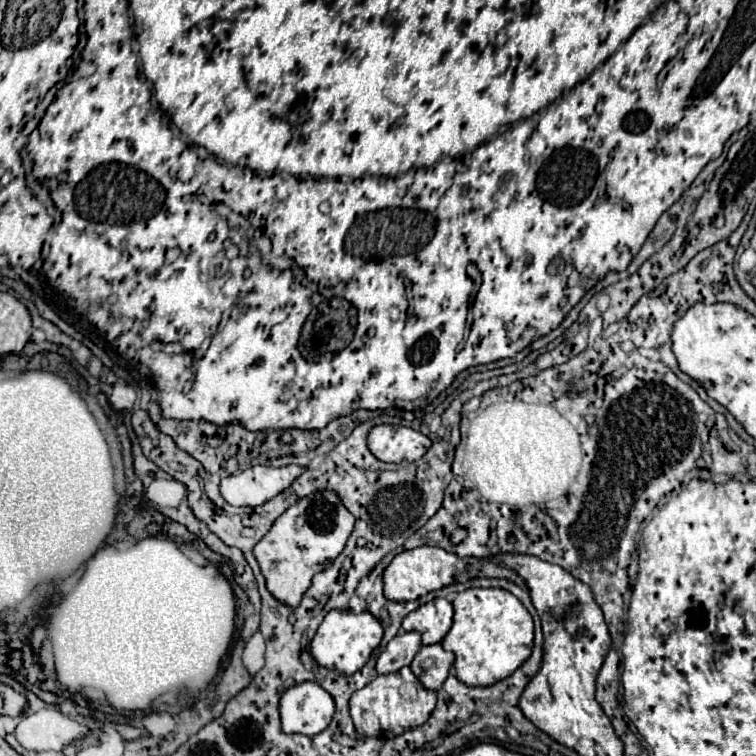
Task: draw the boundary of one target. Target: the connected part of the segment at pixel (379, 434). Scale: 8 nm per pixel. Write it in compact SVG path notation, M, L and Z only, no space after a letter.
M379 424L369 430L367 446L381 462L415 462L429 450L431 440L413 428Z

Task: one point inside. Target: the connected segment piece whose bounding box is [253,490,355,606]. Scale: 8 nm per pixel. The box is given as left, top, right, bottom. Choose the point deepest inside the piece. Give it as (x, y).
(308, 536)

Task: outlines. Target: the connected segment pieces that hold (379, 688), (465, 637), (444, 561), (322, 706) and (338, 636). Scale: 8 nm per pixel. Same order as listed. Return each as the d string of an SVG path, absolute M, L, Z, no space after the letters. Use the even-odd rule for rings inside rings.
M409 666L393 672L393 674L379 674L375 676L365 688L357 690L351 700L351 718L359 734L377 736L377 738L395 738L411 728L417 728L429 720L437 704L437 692L427 690L411 672Z
M467 588L455 596L453 610L453 626L441 640L441 646L455 652L455 674L461 682L469 686L491 686L493 682L513 674L529 658L533 648L533 620L519 598L511 592L503 588Z
M419 546L413 550L405 550L397 554L391 564L383 572L383 592L387 600L393 602L409 602L417 600L419 596L425 596L433 590L439 590L443 586L465 582L471 578L471 568L477 564L475 558L461 558L457 554L445 552L437 546Z
M301 682L281 696L281 728L285 734L315 736L335 714L335 702L317 682Z
M331 610L323 618L321 626L317 628L317 634L311 642L311 654L317 660L317 664L323 668L337 670L341 674L355 674L357 670L361 670L367 664L371 652L379 646L381 638L383 638L381 624L369 612L353 614L353 612Z

